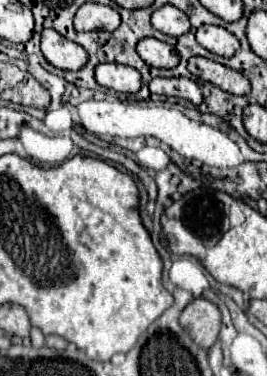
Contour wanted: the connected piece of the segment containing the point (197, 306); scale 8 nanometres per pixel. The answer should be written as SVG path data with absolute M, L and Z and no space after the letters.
M204 297L194 299L182 311L180 325L190 333L190 337L198 345L202 345L204 349L210 349L214 345L214 341L218 339L220 309L212 301L204 299Z

